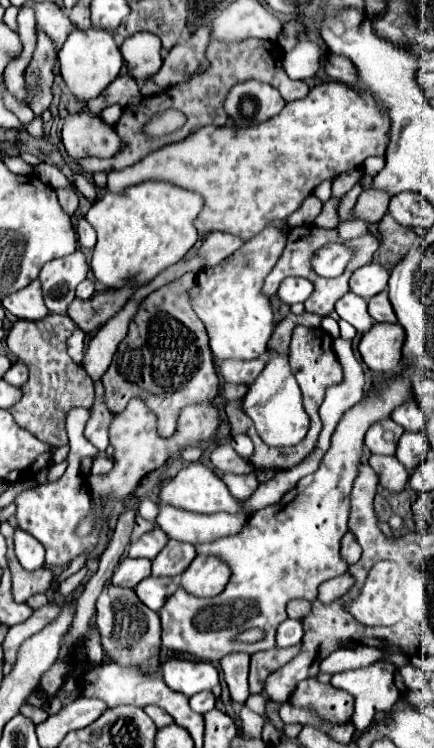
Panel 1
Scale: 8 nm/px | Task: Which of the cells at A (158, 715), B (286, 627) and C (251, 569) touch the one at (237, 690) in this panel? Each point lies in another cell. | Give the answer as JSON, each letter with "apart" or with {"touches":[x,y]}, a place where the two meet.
{"A":"apart","B":"apart","C":{"touches":[232,653]}}

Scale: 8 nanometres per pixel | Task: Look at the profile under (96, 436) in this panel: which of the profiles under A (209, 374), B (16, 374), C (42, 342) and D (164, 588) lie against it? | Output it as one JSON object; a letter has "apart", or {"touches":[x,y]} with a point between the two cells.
{"A":{"touches":[105,398]},"B":"apart","C":{"touches":[94,395]},"D":"apart"}

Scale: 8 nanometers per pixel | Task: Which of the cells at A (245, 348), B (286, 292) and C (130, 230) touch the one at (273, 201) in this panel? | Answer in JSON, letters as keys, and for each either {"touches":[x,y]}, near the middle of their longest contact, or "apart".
{"A":{"touches":[258,233]},"B":"apart","C":{"touches":[173,183]}}

